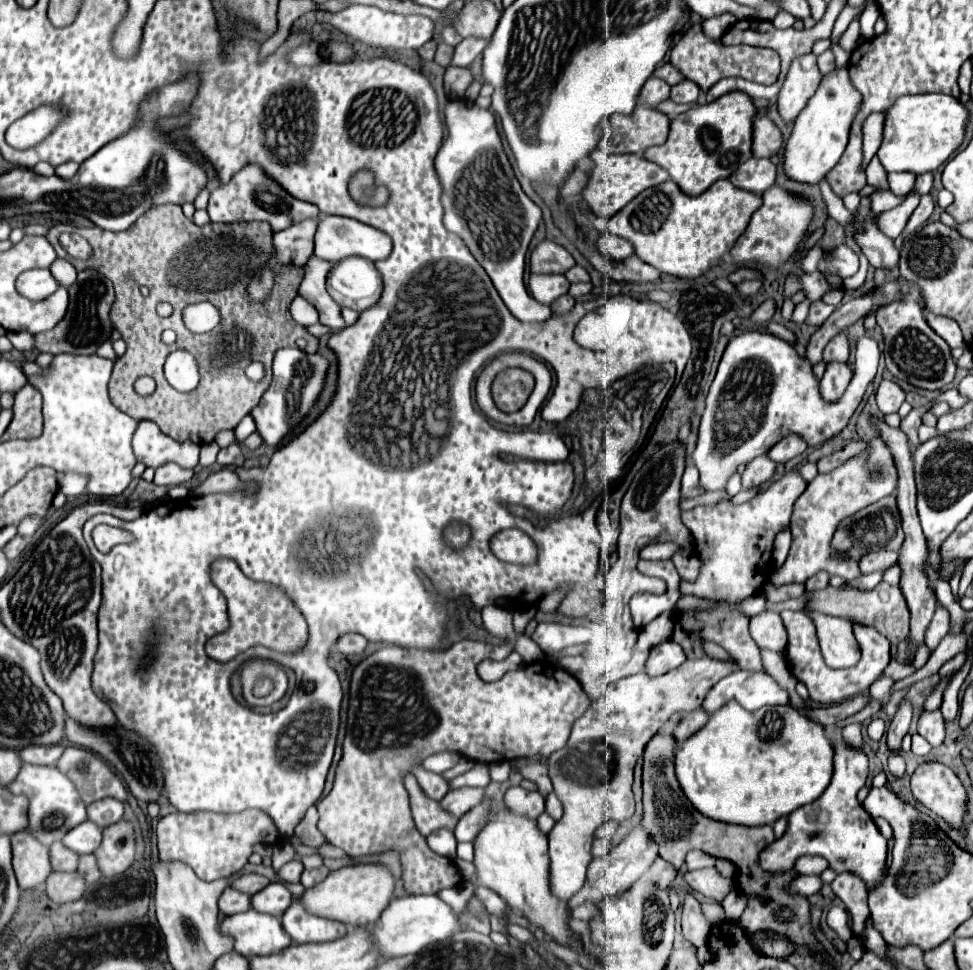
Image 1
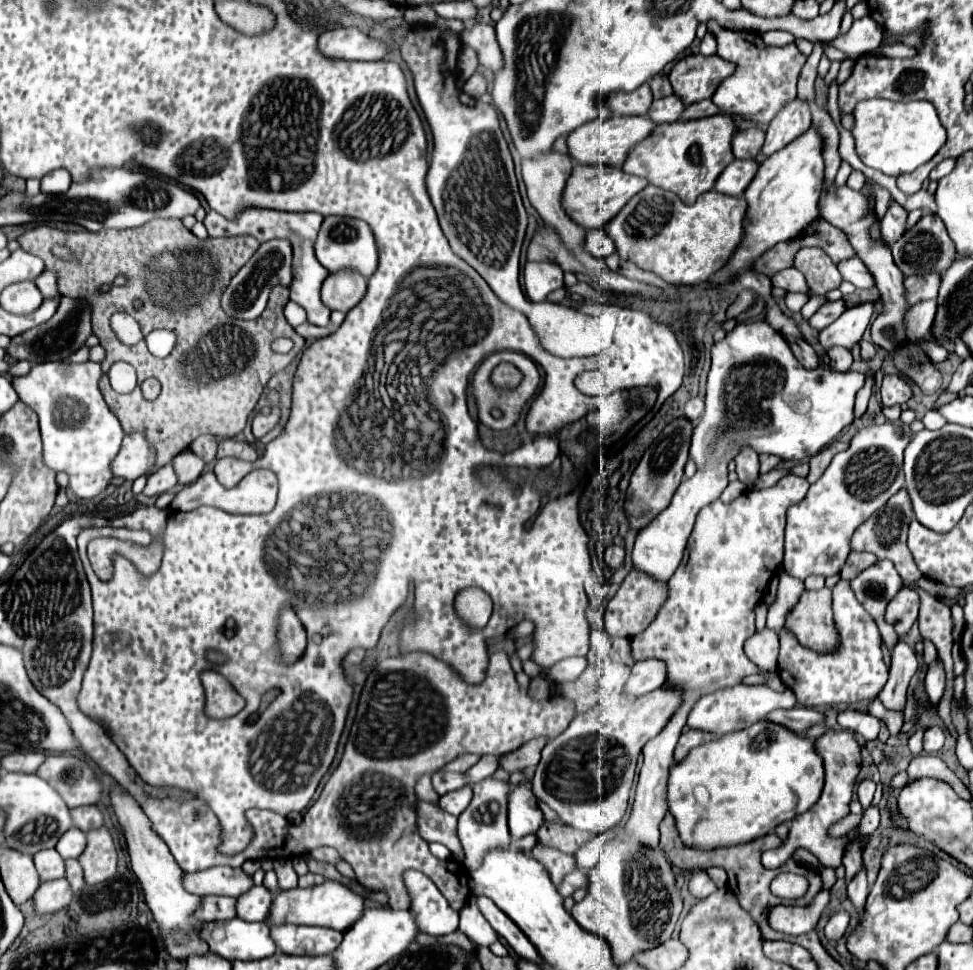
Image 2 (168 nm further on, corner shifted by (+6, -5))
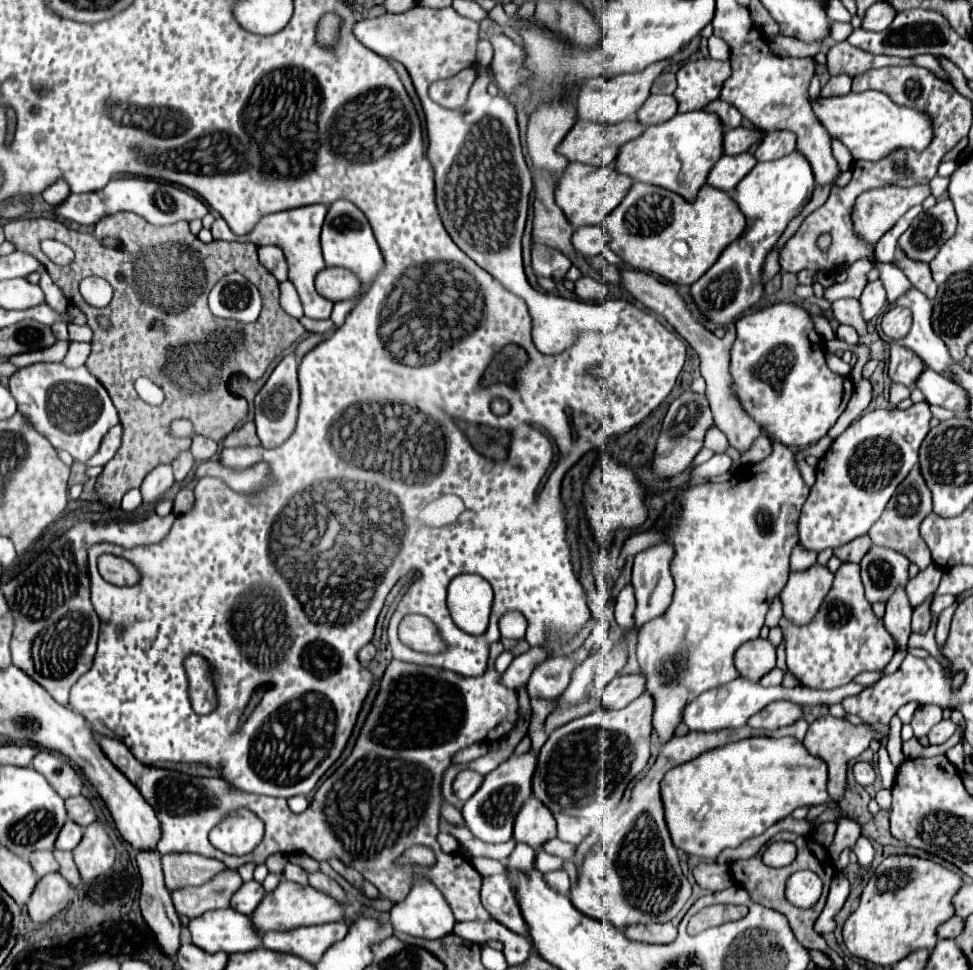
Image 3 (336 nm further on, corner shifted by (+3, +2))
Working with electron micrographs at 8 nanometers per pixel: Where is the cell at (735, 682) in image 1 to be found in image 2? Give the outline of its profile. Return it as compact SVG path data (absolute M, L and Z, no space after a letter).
M734 685L734 687L726 687L720 689L716 693L710 693L706 697L702 697L690 711L688 715L688 727L690 729L702 729L702 731L710 731L716 735L726 735L726 733L734 733L738 729L750 727L756 721L764 719L770 711L774 709L790 709L796 705L796 697L792 691L772 691L764 685Z

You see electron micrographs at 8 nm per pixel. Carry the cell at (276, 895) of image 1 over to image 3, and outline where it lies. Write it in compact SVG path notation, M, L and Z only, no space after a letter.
M257 880L245 882L235 892L235 896L231 898L231 908L241 912L241 914L253 914L255 908L261 904L263 896L265 896L265 890L263 890L263 886Z

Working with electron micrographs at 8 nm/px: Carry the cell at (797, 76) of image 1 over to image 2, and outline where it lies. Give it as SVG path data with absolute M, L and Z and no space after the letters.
M800 99L790 101L772 119L772 123L766 131L766 143L762 147L762 153L766 157L770 157L772 153L780 151L782 147L786 147L794 139L798 139L802 133L806 133L806 129L810 129L810 123L812 123L812 117L810 117L808 103L804 103Z

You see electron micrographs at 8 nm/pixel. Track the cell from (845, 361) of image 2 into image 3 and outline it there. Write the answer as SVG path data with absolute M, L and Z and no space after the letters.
M839 326L835 334L837 334L837 338L839 338L839 340L847 342L849 346L857 344L857 340L859 340L859 334L857 334L857 332L855 332L851 326Z

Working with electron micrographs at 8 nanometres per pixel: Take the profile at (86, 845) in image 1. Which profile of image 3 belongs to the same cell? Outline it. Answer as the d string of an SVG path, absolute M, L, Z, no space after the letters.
M67 820L55 842L55 848L57 850L73 850L81 842L81 838L83 838L83 828L77 826L73 820Z

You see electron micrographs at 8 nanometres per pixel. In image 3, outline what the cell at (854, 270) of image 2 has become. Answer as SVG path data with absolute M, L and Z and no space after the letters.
M871 256L869 262L873 264L873 268L879 270L879 280L887 290L889 302L895 302L901 294L905 294L905 290L911 288L911 282L907 280L907 276L893 262L879 262L875 256Z

